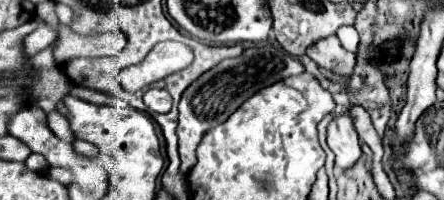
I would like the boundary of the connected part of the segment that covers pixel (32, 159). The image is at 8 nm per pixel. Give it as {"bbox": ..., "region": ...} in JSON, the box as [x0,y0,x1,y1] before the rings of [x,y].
{"bbox":[25,153,49,173],"region":[[[37,153],[29,155],[29,159],[25,161],[25,165],[27,165],[31,171],[35,171],[35,173],[45,173],[45,171],[49,169],[47,159],[45,159],[43,155],[37,155]]]}

